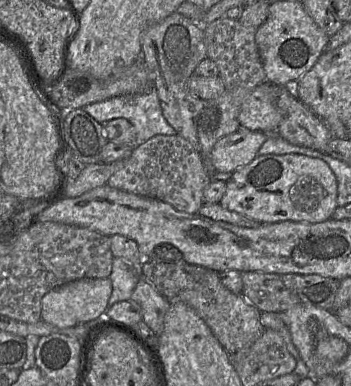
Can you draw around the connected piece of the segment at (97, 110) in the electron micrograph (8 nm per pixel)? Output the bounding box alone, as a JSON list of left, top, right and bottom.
[83,85,177,146]

